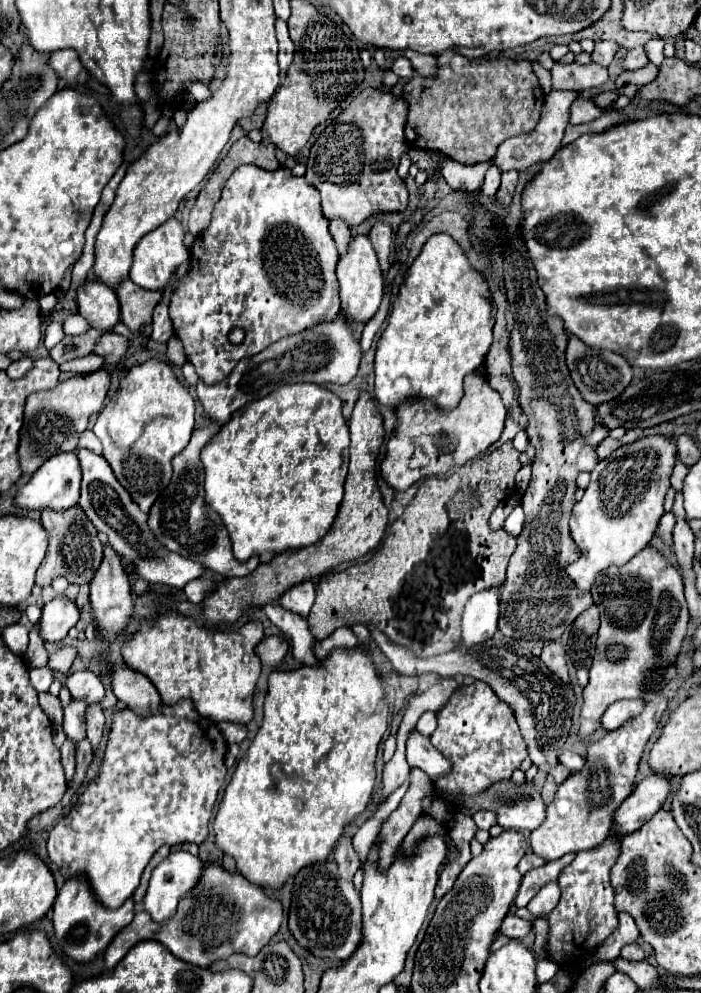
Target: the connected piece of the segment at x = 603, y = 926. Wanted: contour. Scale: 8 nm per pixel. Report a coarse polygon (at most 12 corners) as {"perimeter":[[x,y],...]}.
{"perimeter":[[610,832],[562,870],[544,952],[582,974],[618,928]]}

